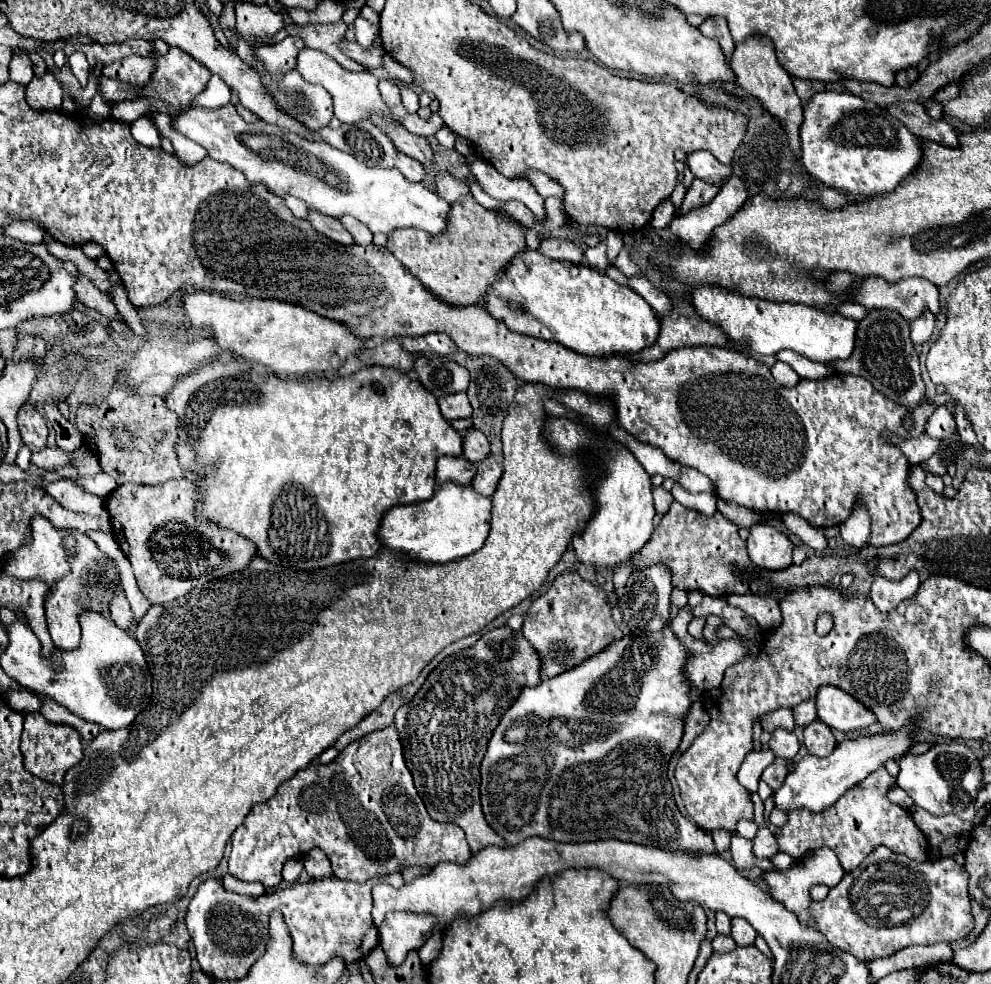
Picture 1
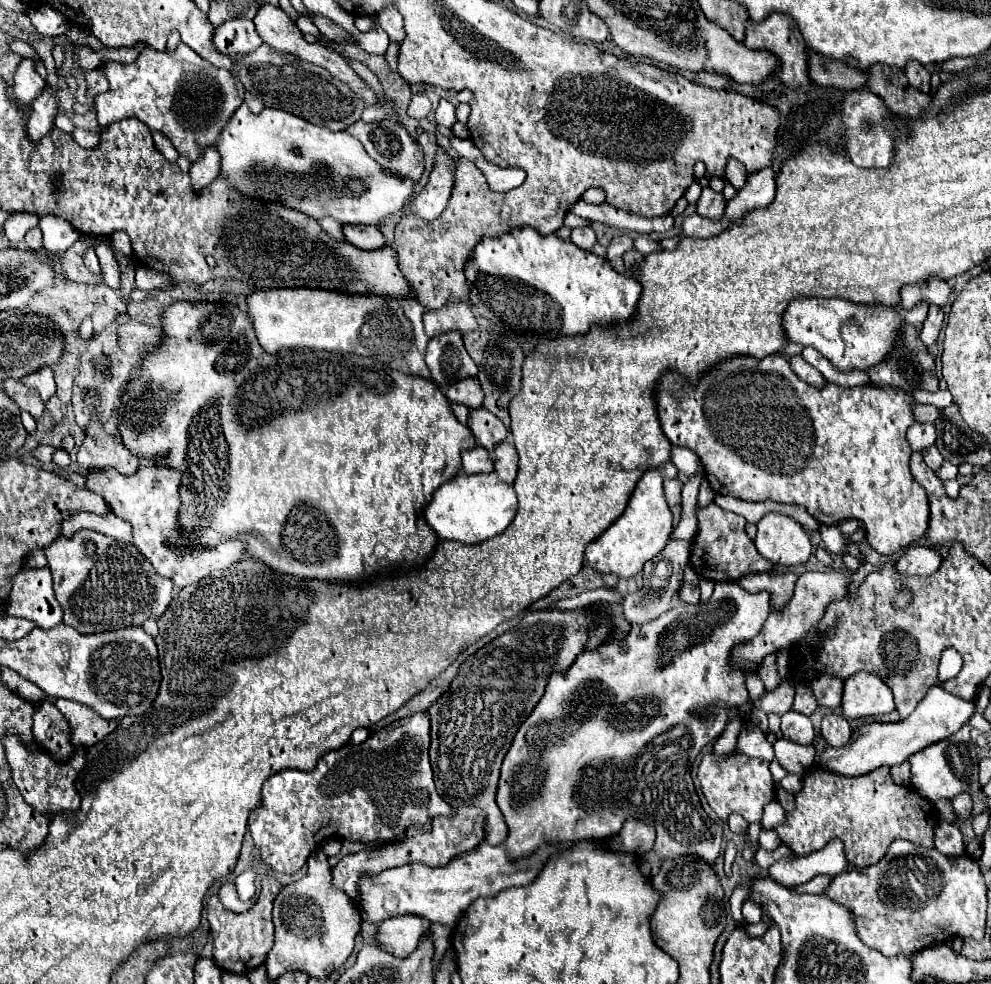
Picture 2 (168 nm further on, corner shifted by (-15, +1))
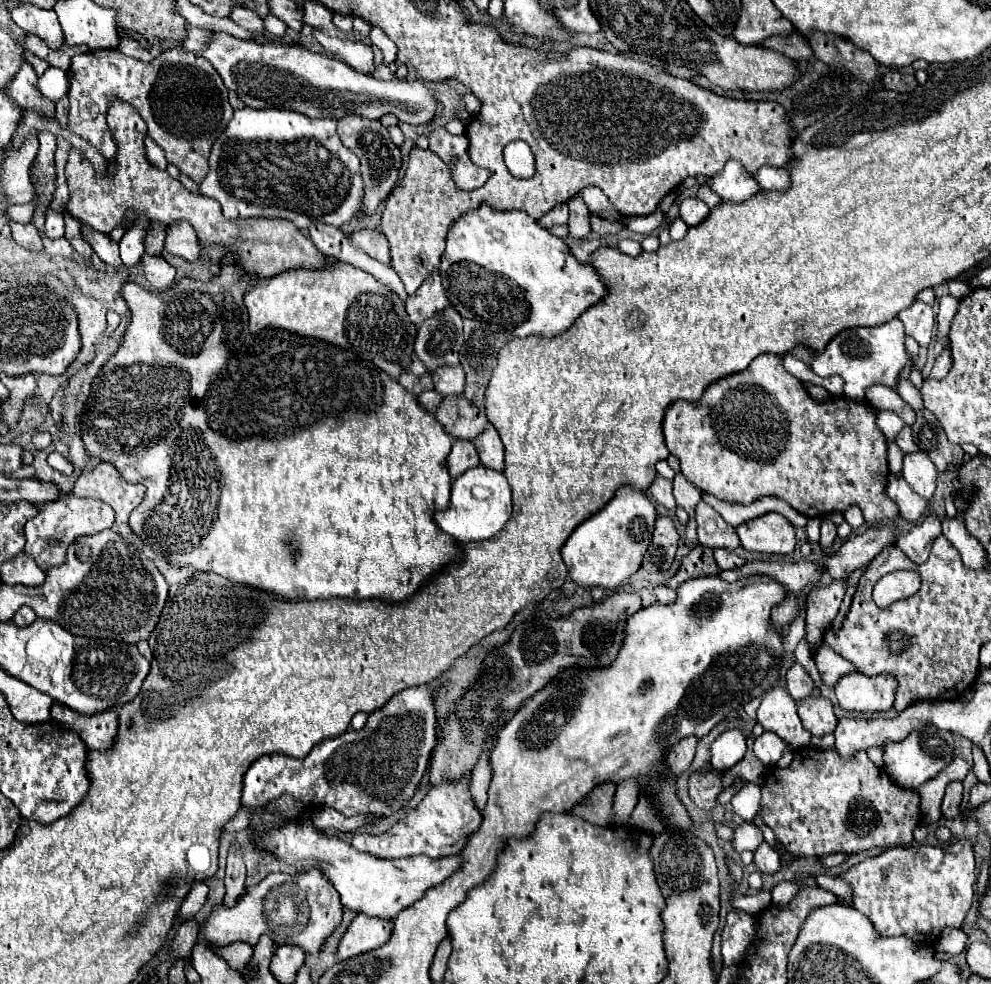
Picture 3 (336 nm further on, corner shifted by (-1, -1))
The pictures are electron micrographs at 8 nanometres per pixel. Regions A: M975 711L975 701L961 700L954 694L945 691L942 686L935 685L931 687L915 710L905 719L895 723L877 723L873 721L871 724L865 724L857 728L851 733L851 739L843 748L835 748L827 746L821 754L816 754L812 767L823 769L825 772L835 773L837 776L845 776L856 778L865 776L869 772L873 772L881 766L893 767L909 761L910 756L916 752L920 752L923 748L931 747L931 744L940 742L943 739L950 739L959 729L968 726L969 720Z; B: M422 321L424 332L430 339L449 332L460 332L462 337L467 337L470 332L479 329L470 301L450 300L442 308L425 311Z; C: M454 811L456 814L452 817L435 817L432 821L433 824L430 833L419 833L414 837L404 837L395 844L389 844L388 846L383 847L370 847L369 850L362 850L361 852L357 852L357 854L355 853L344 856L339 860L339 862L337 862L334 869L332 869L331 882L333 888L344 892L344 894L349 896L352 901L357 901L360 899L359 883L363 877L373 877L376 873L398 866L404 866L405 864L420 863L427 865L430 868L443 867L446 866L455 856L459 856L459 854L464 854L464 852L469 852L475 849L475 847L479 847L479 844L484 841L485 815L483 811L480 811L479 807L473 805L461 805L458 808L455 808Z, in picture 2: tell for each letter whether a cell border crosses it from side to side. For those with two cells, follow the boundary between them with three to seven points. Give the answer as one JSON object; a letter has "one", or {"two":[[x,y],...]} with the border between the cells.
{"A":"one","B":"one","C":"one"}

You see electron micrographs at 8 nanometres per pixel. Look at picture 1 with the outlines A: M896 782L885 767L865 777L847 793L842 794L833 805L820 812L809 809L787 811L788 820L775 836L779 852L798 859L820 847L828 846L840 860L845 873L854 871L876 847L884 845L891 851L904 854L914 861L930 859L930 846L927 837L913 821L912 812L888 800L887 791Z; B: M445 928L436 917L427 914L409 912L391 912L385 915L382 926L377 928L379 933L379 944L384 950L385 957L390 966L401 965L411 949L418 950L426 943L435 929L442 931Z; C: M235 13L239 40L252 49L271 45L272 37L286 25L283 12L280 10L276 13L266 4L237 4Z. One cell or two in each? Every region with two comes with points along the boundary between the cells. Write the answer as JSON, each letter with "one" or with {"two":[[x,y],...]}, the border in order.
{"A":"one","B":"one","C":"one"}

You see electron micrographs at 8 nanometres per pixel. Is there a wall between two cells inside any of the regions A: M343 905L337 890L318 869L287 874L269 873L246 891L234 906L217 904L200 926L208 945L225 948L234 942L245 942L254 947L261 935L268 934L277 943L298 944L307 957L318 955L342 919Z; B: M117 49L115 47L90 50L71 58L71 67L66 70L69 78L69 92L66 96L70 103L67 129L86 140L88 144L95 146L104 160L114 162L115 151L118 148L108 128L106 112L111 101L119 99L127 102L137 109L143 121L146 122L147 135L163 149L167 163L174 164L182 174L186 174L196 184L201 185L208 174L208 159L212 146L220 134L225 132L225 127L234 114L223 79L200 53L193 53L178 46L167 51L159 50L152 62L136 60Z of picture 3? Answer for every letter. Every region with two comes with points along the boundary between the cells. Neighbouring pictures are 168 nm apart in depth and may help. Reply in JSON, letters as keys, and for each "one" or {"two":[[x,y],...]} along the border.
{"A":"one","B":"one"}

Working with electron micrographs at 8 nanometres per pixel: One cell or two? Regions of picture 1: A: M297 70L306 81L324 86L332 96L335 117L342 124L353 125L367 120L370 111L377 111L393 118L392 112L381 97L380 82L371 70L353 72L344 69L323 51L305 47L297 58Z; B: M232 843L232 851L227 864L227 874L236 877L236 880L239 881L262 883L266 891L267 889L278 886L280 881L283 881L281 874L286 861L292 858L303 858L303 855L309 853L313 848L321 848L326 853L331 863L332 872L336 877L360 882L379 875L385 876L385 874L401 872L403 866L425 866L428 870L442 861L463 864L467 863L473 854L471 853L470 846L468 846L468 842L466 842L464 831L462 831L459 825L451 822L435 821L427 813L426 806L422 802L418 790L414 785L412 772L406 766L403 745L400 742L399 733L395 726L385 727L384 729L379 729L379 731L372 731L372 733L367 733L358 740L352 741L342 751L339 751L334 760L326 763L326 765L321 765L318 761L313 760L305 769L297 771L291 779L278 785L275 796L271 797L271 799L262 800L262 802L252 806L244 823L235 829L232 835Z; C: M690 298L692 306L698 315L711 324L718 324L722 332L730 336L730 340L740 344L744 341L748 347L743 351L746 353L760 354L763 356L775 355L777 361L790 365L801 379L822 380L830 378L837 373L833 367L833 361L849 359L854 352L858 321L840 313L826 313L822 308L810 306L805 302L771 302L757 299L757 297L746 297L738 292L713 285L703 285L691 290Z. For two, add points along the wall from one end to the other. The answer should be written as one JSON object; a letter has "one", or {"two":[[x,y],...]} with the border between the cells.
{"A":"one","B":"one","C":{"two":[[776,356],[782,349],[791,349],[814,361],[832,364]]}}

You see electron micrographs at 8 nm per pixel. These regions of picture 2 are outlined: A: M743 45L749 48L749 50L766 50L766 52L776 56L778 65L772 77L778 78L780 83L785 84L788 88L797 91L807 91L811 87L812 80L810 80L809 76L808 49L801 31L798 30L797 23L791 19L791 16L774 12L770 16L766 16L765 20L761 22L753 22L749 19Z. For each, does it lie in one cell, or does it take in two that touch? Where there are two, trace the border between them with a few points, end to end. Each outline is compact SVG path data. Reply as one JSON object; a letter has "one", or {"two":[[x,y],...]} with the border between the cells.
{"A":"one"}

